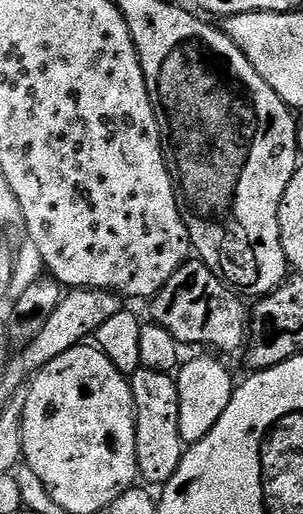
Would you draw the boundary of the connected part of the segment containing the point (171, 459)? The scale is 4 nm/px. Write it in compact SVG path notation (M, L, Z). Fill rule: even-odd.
M143 366L130 377L130 383L136 407L136 470L143 479L145 476L149 480L149 485L163 486L178 470L186 451L182 434L178 434L178 386L169 373L156 372Z

